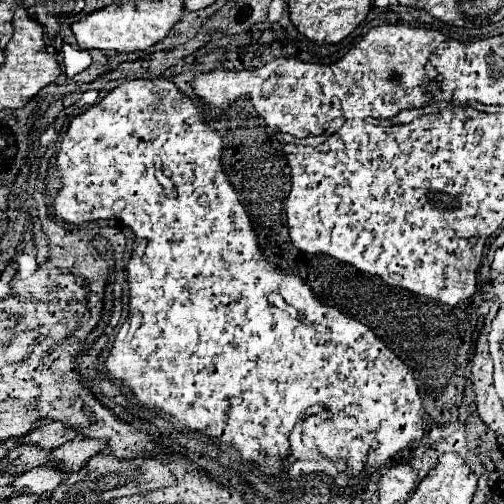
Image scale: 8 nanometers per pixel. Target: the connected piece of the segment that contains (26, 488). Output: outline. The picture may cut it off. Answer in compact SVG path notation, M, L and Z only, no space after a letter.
M42 466L42 468L34 468L30 472L16 476L12 490L18 496L20 494L50 494L64 478L66 478L66 472L62 472L58 466Z

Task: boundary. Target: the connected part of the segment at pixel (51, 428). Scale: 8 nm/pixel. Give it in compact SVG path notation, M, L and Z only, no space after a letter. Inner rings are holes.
M50 422L50 424L40 426L40 430L32 430L32 434L26 434L22 438L22 442L34 444L34 446L40 446L46 450L54 450L76 436L78 434L66 422Z

